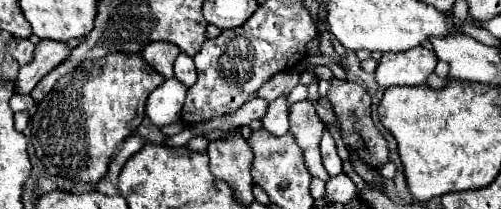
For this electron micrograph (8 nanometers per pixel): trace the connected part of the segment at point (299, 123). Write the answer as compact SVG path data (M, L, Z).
M299 101L291 105L289 111L289 133L295 137L295 143L299 145L305 167L313 177L319 177L323 181L329 179L323 163L321 163L321 151L319 141L323 137L325 125L315 113L315 107L309 101Z

